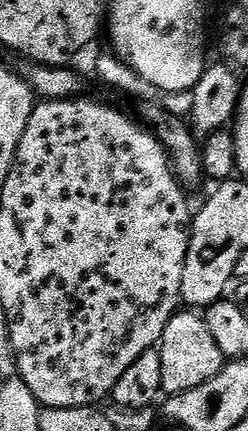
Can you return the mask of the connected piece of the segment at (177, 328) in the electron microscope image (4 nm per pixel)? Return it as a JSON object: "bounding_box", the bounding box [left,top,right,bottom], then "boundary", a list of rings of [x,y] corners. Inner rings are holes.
{"bounding_box":[159,310,227,397],"boundary":[[[178,310],[167,322],[161,335],[159,345],[163,366],[163,382],[161,391],[166,397],[174,396],[187,390],[195,390],[195,386],[203,386],[219,374],[221,367],[227,362],[223,350],[215,343],[211,330],[207,330],[204,315],[193,310]]]}

